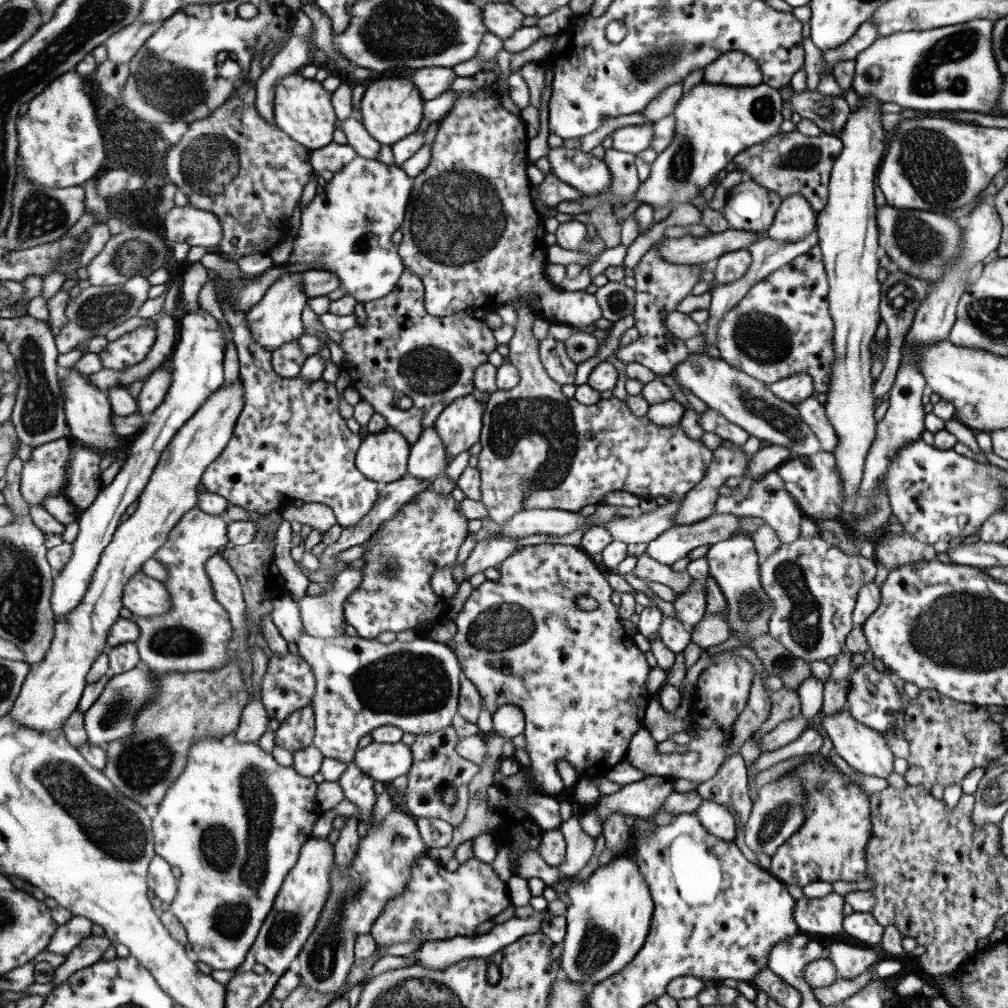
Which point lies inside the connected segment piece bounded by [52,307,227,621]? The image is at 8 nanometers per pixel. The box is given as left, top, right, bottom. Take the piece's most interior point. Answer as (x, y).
(198, 361)

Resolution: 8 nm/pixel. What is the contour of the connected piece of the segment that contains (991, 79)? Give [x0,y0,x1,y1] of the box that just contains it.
[850,19,1003,115]

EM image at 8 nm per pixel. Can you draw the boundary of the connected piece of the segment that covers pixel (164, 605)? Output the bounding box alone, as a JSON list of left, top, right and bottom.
[123,572,171,616]

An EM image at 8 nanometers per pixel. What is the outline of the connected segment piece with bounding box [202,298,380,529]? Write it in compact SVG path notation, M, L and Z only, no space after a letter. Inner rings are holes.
M219 298L218 301L222 304L222 309L225 313L225 320L229 323L231 330L234 332L234 337L232 342L238 346L240 354L240 376L244 380L244 387L246 390L246 408L243 409L242 416L238 418L238 424L236 424L236 429L234 430L234 436L230 440L230 444L227 449L223 451L219 459L213 463L213 465L207 468L206 473L203 476L203 487L202 489L223 496L227 498L230 504L240 506L245 508L249 512L257 512L262 514L271 513L272 511L280 510L289 507L293 502L297 500L303 501L303 503L313 503L317 502L320 504L327 504L333 508L333 512L337 516L338 524L343 528L347 529L359 525L359 522L363 521L363 518L370 514L370 510L377 504L379 500L380 485L371 481L367 478L366 474L363 474L358 470L356 465L357 454L362 442L364 441L359 434L351 432L349 426L347 426L347 420L341 416L339 412L339 406L341 406L341 396L337 397L337 386L335 383L326 382L324 379L318 381L308 381L303 377L299 376L297 378L285 378L282 377L275 369L273 364L273 353L267 350L262 344L256 341L253 336L249 321L248 313L241 312L240 310L234 309L227 301Z

